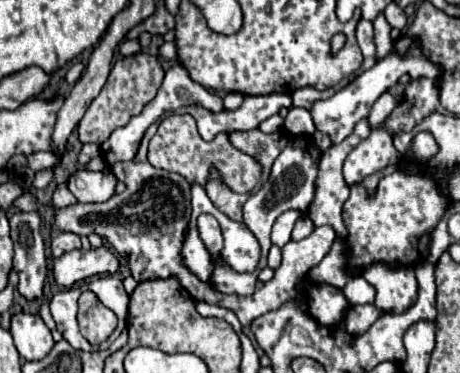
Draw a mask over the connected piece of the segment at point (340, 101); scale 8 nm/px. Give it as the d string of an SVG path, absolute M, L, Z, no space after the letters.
M414 39L410 43L410 47L404 51L404 53L398 53L396 49L392 49L384 59L380 59L372 69L364 71L362 75L358 75L352 83L348 83L344 89L340 89L338 93L334 93L332 97L328 99L320 99L312 105L310 113L312 113L312 119L314 119L314 125L318 131L322 133L328 133L332 143L342 143L356 127L356 123L364 117L368 117L374 101L384 93L388 91L388 87L396 85L398 79L408 73L412 79L418 79L418 77L442 77L442 67L434 61L430 61L426 55L424 55L424 49L420 45L418 39Z

